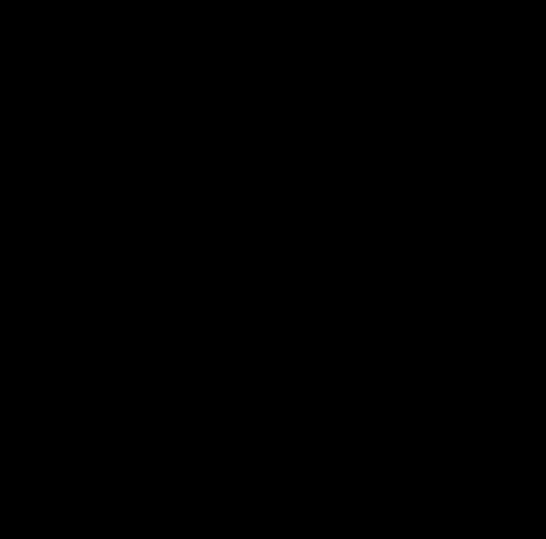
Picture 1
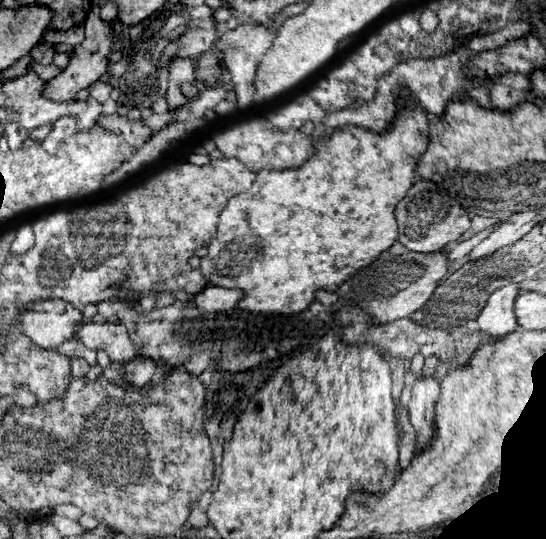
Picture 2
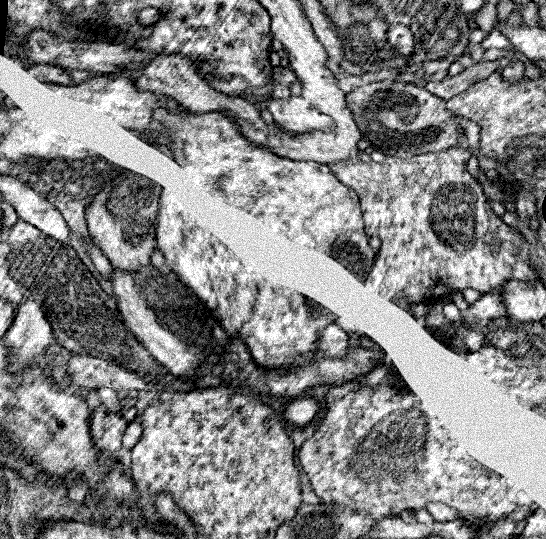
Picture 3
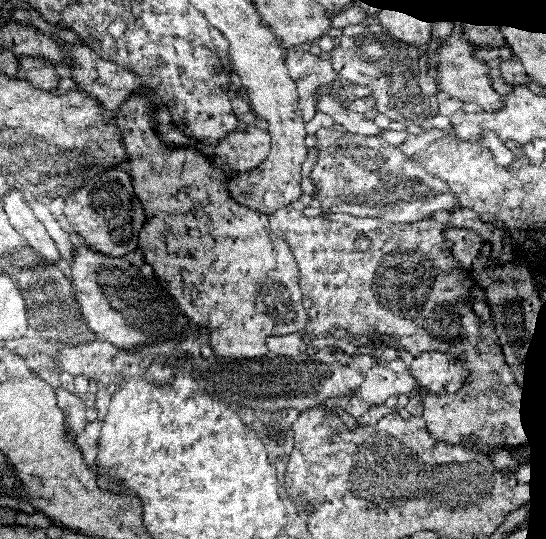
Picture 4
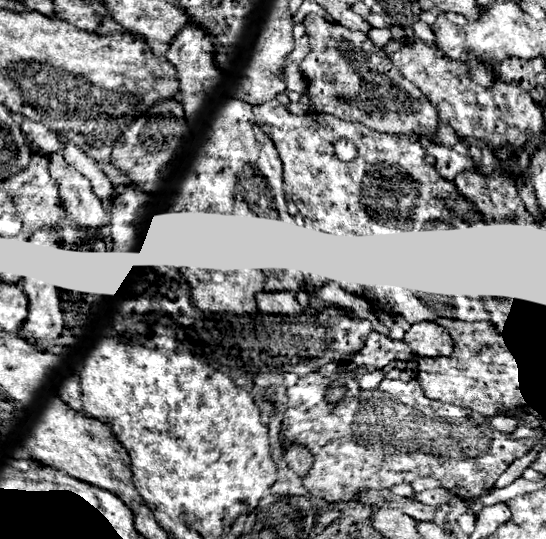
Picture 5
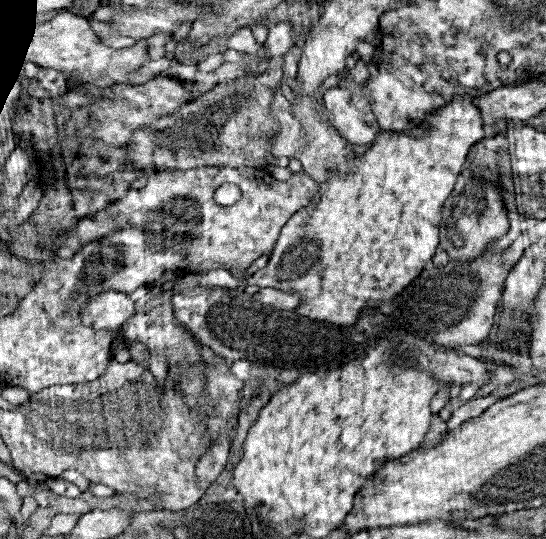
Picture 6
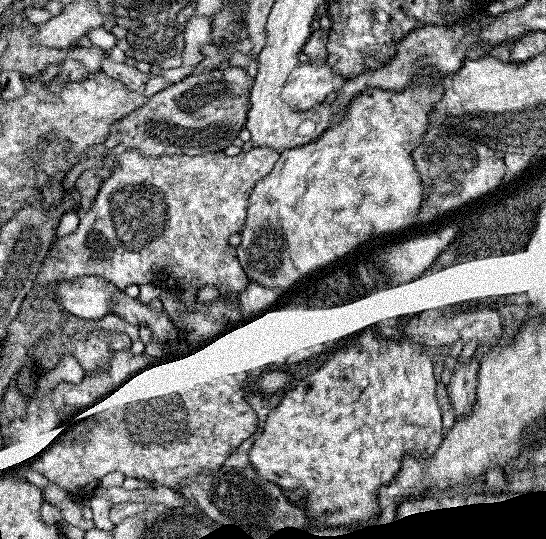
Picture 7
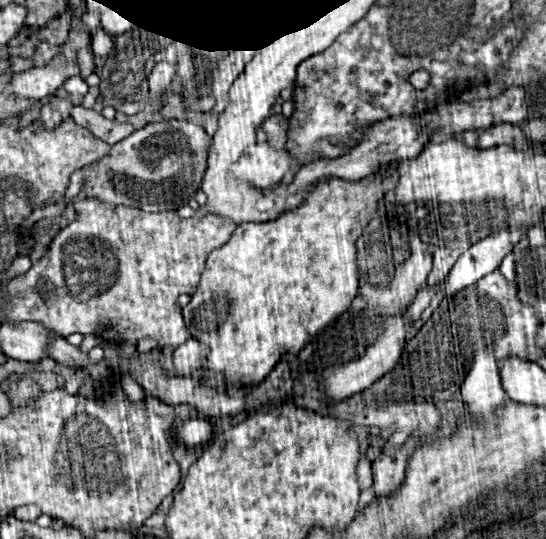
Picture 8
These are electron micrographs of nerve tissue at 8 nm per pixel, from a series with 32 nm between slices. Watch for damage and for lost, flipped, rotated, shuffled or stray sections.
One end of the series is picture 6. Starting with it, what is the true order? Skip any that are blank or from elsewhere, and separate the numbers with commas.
6, 5, 4, 2, 7, 8, 3

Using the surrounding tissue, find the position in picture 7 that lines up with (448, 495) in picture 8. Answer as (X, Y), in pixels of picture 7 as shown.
(523, 410)

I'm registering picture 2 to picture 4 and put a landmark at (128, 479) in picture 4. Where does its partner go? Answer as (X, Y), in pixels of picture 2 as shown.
(363, 470)

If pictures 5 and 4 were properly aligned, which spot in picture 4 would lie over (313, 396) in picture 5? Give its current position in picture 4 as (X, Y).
(313, 435)

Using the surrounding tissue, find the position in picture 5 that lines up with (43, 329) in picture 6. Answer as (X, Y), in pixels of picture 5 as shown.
(485, 362)

